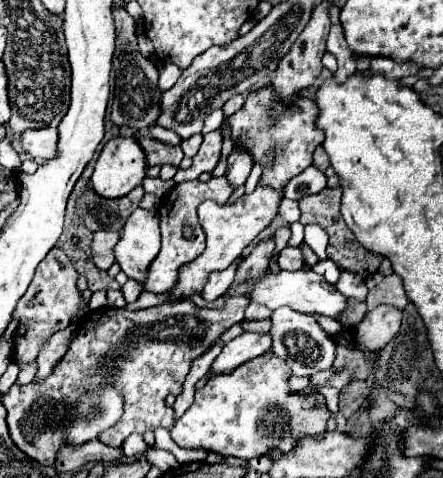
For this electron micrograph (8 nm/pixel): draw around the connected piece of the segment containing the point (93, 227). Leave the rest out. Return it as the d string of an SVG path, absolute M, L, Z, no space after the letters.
M142 185L132 189L130 195L120 197L116 201L108 201L96 195L92 189L86 189L86 193L76 203L76 211L90 231L120 231L126 225L130 213L138 209L142 197Z

